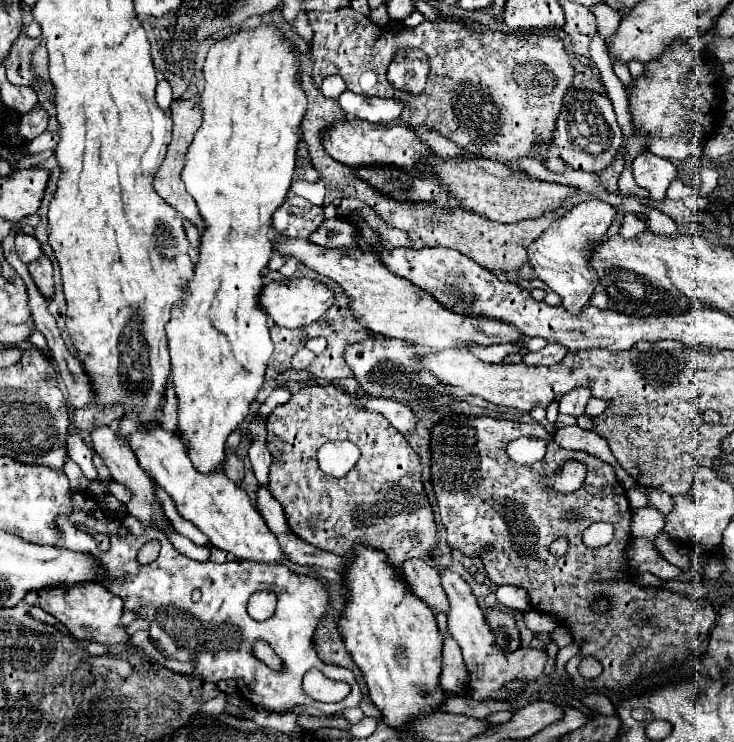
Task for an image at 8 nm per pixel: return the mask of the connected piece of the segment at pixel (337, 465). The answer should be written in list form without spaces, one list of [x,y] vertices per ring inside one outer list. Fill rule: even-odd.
[[[348,440],[331,441],[323,444],[317,452],[321,470],[331,476],[339,476],[339,470],[351,470],[359,460],[361,450]]]

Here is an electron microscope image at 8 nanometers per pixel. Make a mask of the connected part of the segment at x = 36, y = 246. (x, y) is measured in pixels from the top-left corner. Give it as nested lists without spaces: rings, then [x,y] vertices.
[[[23,232],[15,234],[15,248],[17,248],[21,262],[25,262],[25,264],[29,264],[31,260],[37,260],[41,256],[41,244],[37,242],[37,238],[27,236]]]

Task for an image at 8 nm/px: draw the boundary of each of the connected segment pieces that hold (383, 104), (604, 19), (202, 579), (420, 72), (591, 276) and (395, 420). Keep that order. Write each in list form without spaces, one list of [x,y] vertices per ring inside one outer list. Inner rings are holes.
[[[345,90],[337,102],[348,117],[360,118],[367,122],[379,122],[379,124],[389,124],[397,120],[403,110],[403,104],[397,100],[367,98],[351,90]]]
[[[599,4],[595,8],[591,8],[591,12],[597,16],[597,26],[599,26],[599,32],[603,36],[603,42],[607,44],[609,48],[609,38],[613,36],[615,32],[615,26],[621,22],[621,14],[613,8],[609,8],[607,4]]]
[[[75,492],[75,496],[71,496],[71,512],[67,516],[59,516],[59,520],[55,520],[55,528],[59,528],[59,548],[87,552],[99,560],[99,568],[103,568],[103,576],[107,576],[109,590],[123,598],[125,610],[149,624],[149,638],[161,654],[195,664],[191,678],[207,682],[235,680],[249,702],[271,712],[293,712],[295,704],[305,704],[319,708],[325,714],[337,714],[343,708],[359,706],[363,700],[361,688],[351,670],[325,664],[317,656],[313,636],[319,618],[327,610],[327,590],[317,578],[297,574],[291,568],[277,564],[267,566],[239,560],[213,564],[189,560],[179,554],[157,528],[143,528],[143,524],[133,520],[131,514],[125,514],[125,518],[111,518],[101,510],[99,502],[85,492]],[[75,522],[83,528],[75,528]],[[95,534],[107,534],[111,538],[109,552],[101,552],[97,548]],[[147,540],[161,542],[159,558],[151,564],[139,564],[137,552]],[[193,590],[201,592],[199,600],[193,600]],[[259,590],[267,590],[277,596],[273,616],[263,622],[253,620],[245,610],[247,600]],[[259,640],[267,642],[283,660],[283,670],[271,670],[263,660],[251,656],[251,648]],[[311,668],[321,670],[331,680],[347,682],[351,686],[351,694],[337,704],[325,704],[309,698],[303,692],[303,676]]]
[[[407,48],[395,54],[395,60],[389,64],[387,80],[400,90],[408,90],[413,95],[421,94],[429,74],[429,60],[421,50]]]
[[[599,198],[581,202],[529,246],[529,262],[533,264],[537,276],[561,296],[563,306],[573,314],[587,306],[593,288],[599,284],[597,274],[589,266],[591,246],[605,236],[615,214],[617,210],[609,202],[603,202]]]
[[[355,394],[355,400],[359,400],[359,408],[367,408],[369,412],[379,412],[383,414],[401,434],[409,432],[415,428],[417,418],[409,410],[409,406],[391,400],[391,398],[373,398],[367,394]]]

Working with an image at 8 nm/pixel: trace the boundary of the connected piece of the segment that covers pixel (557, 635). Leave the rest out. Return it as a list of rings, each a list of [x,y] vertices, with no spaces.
[[[559,626],[553,630],[551,640],[555,640],[559,644],[559,648],[563,648],[563,646],[567,646],[567,644],[573,642],[571,640],[571,632],[567,632],[567,628],[559,628]]]

